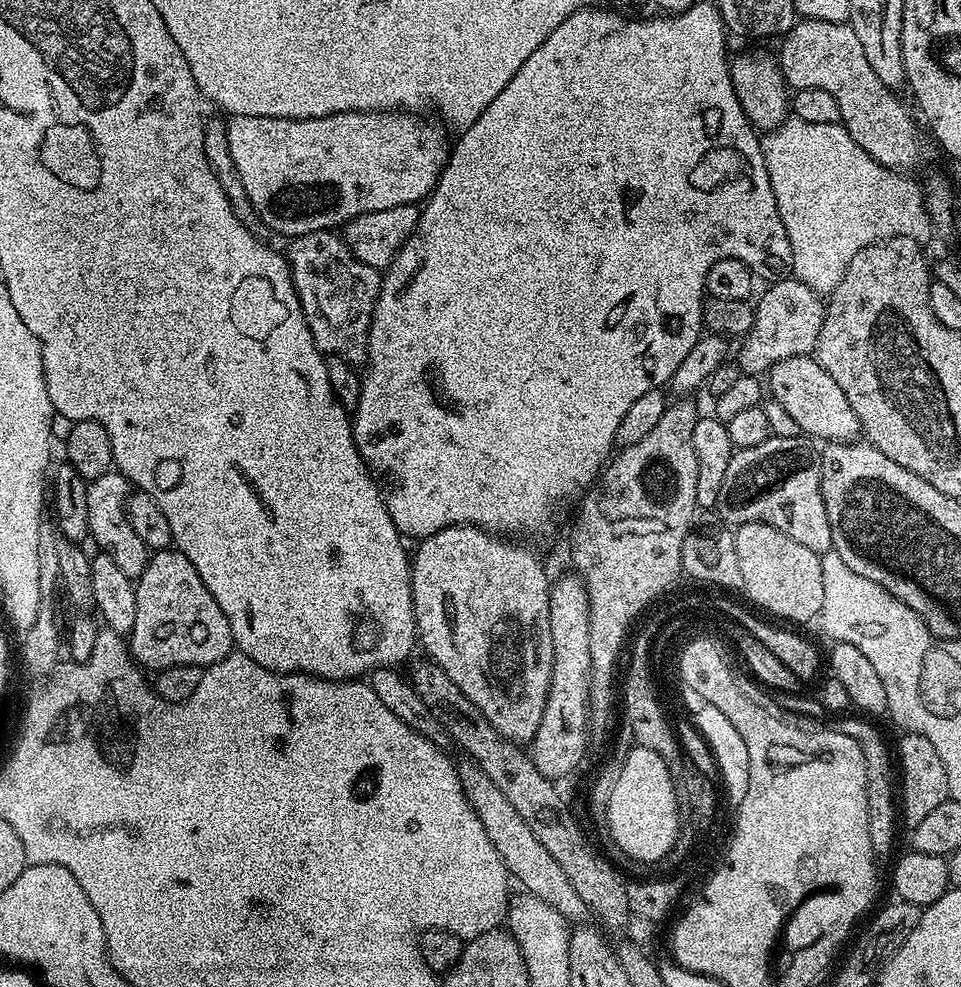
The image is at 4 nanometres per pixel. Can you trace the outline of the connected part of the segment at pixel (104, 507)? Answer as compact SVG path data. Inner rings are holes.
M115 470L102 474L102 478L88 481L86 490L86 503L90 514L88 535L91 543L96 543L95 547L99 551L110 554L110 558L114 558L116 565L122 569L122 574L126 574L126 578L135 582L146 570L150 549L144 545L142 538L138 538L138 534L134 534L134 529L130 526L130 518L126 514L129 495L128 479Z

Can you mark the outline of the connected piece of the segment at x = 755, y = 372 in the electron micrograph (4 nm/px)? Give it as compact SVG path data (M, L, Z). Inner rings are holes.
M785 278L769 283L765 288L768 289L761 294L760 301L755 301L754 304L756 317L752 323L752 329L748 331L747 336L739 341L740 360L738 359L738 367L741 373L749 376L760 376L767 373L772 365L782 362L786 358L809 355L816 347L818 334L822 330L822 322L824 321L826 304L821 293L810 290L810 286L806 286L801 280Z

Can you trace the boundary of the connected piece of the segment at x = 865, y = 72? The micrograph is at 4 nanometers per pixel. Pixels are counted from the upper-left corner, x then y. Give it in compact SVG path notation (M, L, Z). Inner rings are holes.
M800 18L795 21L795 24L782 36L780 41L782 42L778 61L787 87L792 90L797 88L830 90L830 94L834 94L834 98L838 102L840 123L844 125L850 138L854 138L854 142L858 142L858 146L862 146L862 150L866 150L866 154L870 154L870 158L874 158L882 166L897 170L909 170L908 168L914 167L923 158L924 140L920 137L919 130L916 129L917 117L914 115L913 109L911 107L908 109L896 97L899 95L893 89L887 88L882 82L882 78L878 78L878 74L874 74L870 62L866 62L866 54L862 51L862 42L858 42L858 34L854 34L851 24L847 22L835 24L834 22L818 22Z

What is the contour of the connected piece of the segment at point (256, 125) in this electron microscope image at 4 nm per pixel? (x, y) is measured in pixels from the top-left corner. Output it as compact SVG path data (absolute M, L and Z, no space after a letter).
M389 110L387 112L339 112L322 118L306 118L291 120L290 118L262 118L261 116L234 116L227 121L228 137L230 138L230 156L234 166L246 188L249 200L261 216L262 223L267 226L269 233L277 232L280 236L295 238L311 232L326 232L339 229L355 216L370 214L378 210L390 210L390 206L419 205L421 201L432 195L432 189L440 181L444 164L448 161L450 151L449 133L439 123L427 124L419 120L419 115L408 110Z

